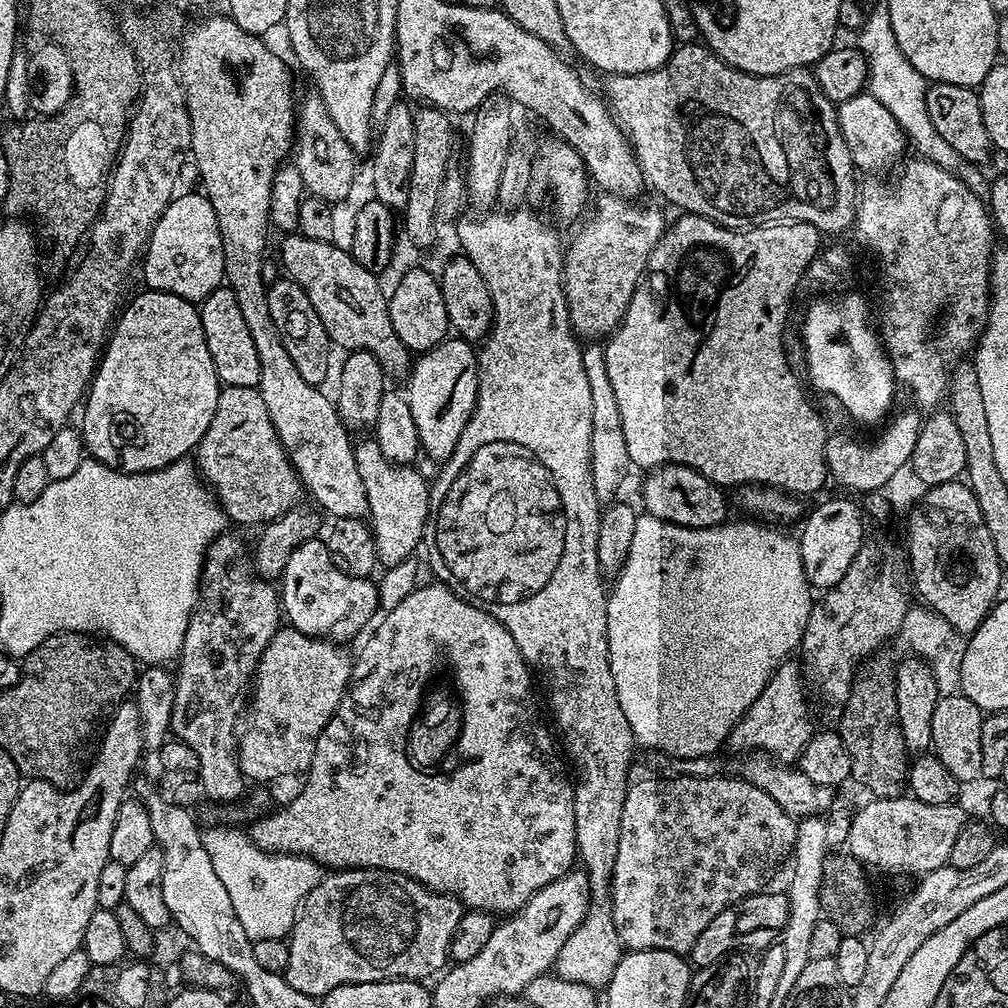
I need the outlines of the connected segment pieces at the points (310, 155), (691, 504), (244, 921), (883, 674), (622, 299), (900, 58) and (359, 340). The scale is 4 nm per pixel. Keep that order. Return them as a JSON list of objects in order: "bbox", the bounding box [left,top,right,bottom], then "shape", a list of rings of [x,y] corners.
[{"bbox":[294,94,358,202],"shape":[[[319,94],[311,95],[305,100],[303,97],[298,104],[294,163],[298,174],[302,174],[304,191],[307,195],[335,202],[344,199],[349,193],[358,165],[358,156],[353,152],[350,142],[342,138],[338,126],[334,126],[334,118],[330,118],[330,110],[326,110],[326,102],[322,102]]]},{"bbox":[644,464,730,528],"shape":[[[661,464],[660,467],[651,469],[651,471],[649,471],[645,476],[648,476],[644,480],[644,504],[646,507],[648,507],[645,508],[647,515],[658,518],[659,520],[665,520],[671,524],[677,524],[683,528],[709,528],[710,526],[716,526],[718,524],[725,523],[725,521],[729,519],[728,504],[730,508],[730,500],[729,497],[728,500],[726,497],[724,497],[724,495],[726,495],[725,489],[723,487],[711,484],[711,482],[708,481],[707,478],[704,477],[698,470],[694,470],[685,464]]]},{"bbox":[229,853,322,940],"shape":[[[279,853],[276,860],[264,860],[264,880],[244,880],[244,892],[229,892],[230,902],[249,940],[285,939],[292,931],[305,897],[320,879],[322,868],[313,857]]]},{"bbox":[838,654,910,800],"shape":[[[872,654],[856,669],[848,698],[842,705],[838,731],[846,750],[850,750],[853,781],[857,780],[873,797],[889,800],[905,795],[910,767],[909,757],[899,730],[895,701],[896,669],[884,654]]]},{"bbox":[564,194,666,342],"shape":[[[600,194],[597,197],[597,200],[595,197],[591,201],[586,215],[579,221],[580,229],[573,234],[569,244],[567,241],[564,252],[564,293],[568,317],[572,323],[572,331],[577,337],[588,342],[599,341],[616,331],[617,324],[630,306],[630,298],[634,290],[640,285],[640,280],[644,276],[648,255],[654,250],[657,242],[664,237],[666,231],[664,216],[656,208],[643,208],[642,205],[636,204],[640,202],[623,196]]]},{"bbox":[855,3,990,197],"shape":[[[877,3],[876,9],[866,18],[866,22],[855,33],[855,47],[859,48],[868,63],[868,79],[866,81],[867,91],[872,93],[890,114],[894,114],[894,122],[904,131],[907,143],[916,147],[915,155],[922,160],[934,162],[936,166],[942,166],[950,174],[960,179],[975,196],[987,197],[990,192],[989,177],[984,177],[981,165],[971,164],[964,160],[938,130],[934,130],[934,122],[930,122],[930,112],[926,110],[926,94],[928,93],[929,81],[924,79],[914,66],[902,54],[898,47],[898,38],[894,38],[894,30],[890,26],[890,14],[887,3]]]},{"bbox":[280,234,410,377],"shape":[[[288,234],[283,237],[284,241],[280,244],[280,260],[284,263],[287,275],[302,290],[306,290],[306,298],[310,298],[310,306],[318,310],[318,318],[322,318],[322,326],[326,326],[326,334],[333,345],[336,344],[343,350],[363,350],[374,354],[378,362],[384,367],[385,373],[389,377],[407,377],[410,371],[410,353],[394,334],[394,326],[390,326],[390,310],[388,309],[388,296],[380,289],[377,273],[366,270],[353,258],[351,251],[339,249],[331,242],[318,242],[314,238],[306,238],[299,234]]]}]

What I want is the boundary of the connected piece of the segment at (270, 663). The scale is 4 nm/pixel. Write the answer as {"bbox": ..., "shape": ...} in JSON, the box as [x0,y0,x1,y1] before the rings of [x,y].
{"bbox":[238,626,354,782],"shape":[[[281,626],[274,634],[274,638],[270,638],[270,642],[266,646],[264,653],[260,655],[260,660],[256,663],[255,675],[258,679],[254,684],[254,692],[256,688],[256,701],[251,701],[250,716],[252,712],[252,721],[248,724],[248,729],[243,729],[242,735],[238,740],[238,755],[240,758],[240,771],[244,773],[245,777],[252,782],[268,782],[264,780],[280,780],[283,776],[292,776],[295,772],[299,774],[307,773],[308,767],[312,765],[314,758],[314,746],[318,742],[318,738],[322,734],[322,730],[327,726],[329,718],[336,713],[336,707],[340,705],[340,700],[344,693],[348,691],[349,683],[352,679],[352,665],[354,663],[353,653],[348,653],[347,647],[341,646],[339,643],[333,642],[327,638],[319,636],[307,636],[306,634],[293,628],[291,626]]]}

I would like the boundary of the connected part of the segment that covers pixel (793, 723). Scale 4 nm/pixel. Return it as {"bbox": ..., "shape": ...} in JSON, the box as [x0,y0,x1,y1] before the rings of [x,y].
{"bbox":[727,662,814,762],"shape":[[[785,662],[772,673],[766,682],[764,689],[758,694],[758,698],[744,712],[744,717],[738,721],[728,733],[727,743],[736,748],[748,748],[744,750],[763,750],[767,755],[781,761],[794,762],[800,757],[800,751],[806,742],[812,737],[814,725],[812,716],[808,713],[808,696],[804,693],[804,684],[800,681],[802,668],[799,663]]]}

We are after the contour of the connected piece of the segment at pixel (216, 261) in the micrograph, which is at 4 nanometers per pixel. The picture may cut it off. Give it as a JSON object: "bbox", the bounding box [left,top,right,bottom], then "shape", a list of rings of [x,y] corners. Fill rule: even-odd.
{"bbox":[142,192,225,302],"shape":[[[188,192],[185,196],[177,195],[166,206],[148,239],[147,249],[142,257],[142,268],[144,264],[144,280],[148,283],[145,285],[151,291],[169,292],[183,300],[202,302],[213,290],[225,283],[224,251],[218,218],[214,218],[214,206],[210,206],[207,196],[196,192]]]}

